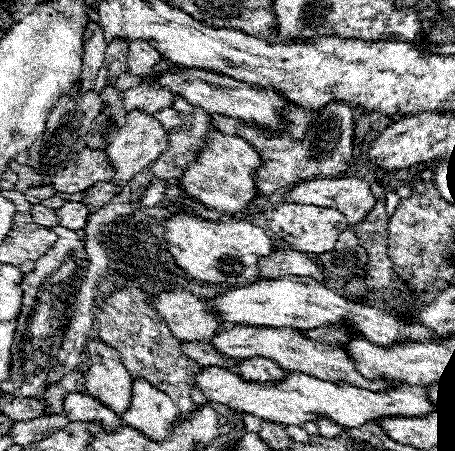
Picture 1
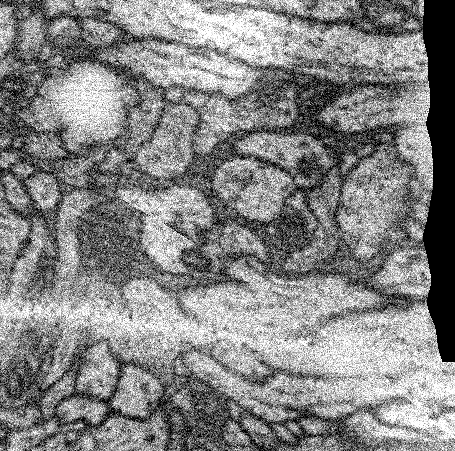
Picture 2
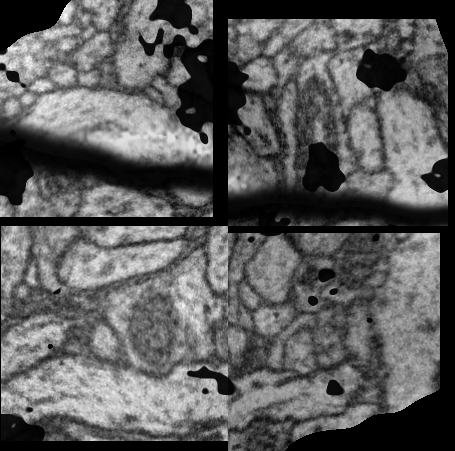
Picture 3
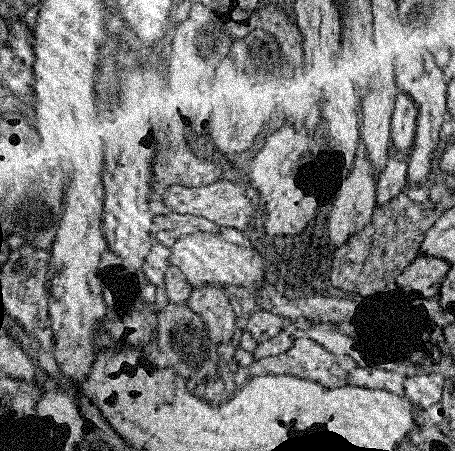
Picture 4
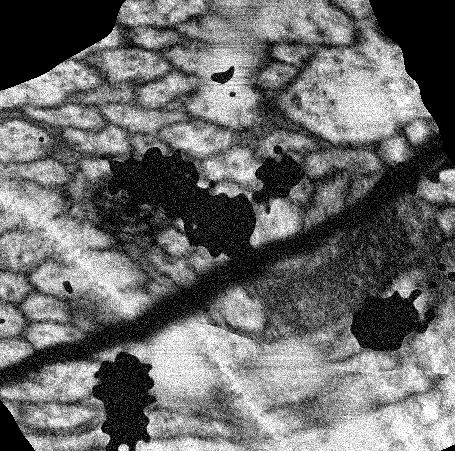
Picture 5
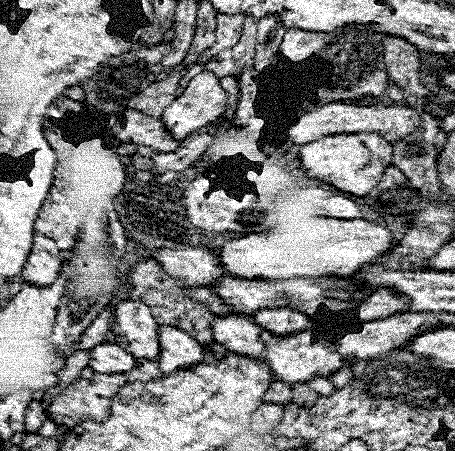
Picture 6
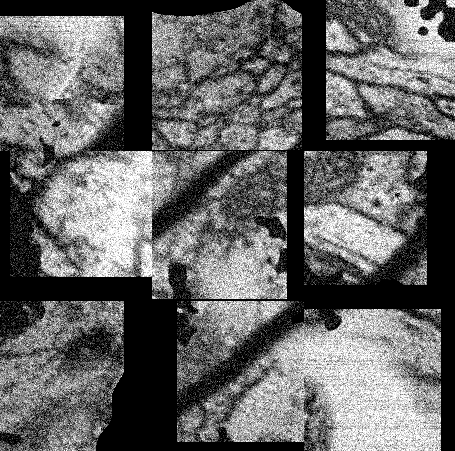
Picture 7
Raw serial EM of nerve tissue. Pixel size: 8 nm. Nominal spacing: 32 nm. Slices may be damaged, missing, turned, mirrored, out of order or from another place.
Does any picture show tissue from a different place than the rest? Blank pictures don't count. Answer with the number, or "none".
5

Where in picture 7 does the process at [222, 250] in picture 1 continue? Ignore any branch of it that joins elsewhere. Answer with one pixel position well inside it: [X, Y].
[17, 113]

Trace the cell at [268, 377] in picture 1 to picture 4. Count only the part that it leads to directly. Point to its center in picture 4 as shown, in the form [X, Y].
[403, 119]

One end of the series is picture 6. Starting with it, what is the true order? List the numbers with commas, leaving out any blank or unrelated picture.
6, 7, 3, 1, 2, 4

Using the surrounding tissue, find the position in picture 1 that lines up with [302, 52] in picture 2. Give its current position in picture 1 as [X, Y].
[360, 79]

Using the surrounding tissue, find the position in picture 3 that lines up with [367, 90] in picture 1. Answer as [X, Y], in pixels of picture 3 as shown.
[119, 382]

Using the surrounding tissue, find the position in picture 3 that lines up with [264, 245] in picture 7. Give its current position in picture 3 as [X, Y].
[397, 295]

